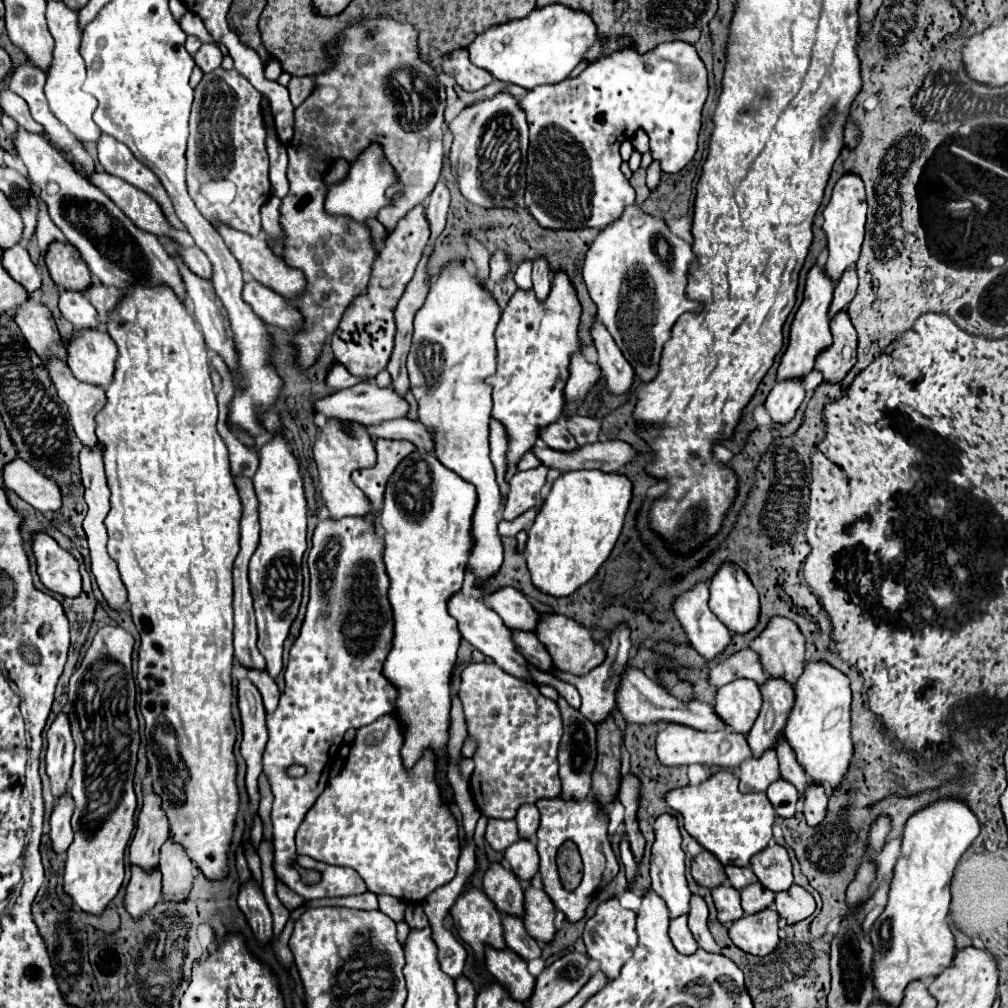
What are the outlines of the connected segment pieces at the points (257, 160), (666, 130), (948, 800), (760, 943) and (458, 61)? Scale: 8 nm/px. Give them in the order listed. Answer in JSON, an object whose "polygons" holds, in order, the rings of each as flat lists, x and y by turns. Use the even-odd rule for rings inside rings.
{"polygons":[[[218,68,204,74,194,88,194,96,186,150,188,192,212,226,220,222,238,232,262,238,260,206,270,196,266,126,260,110,262,94,236,70],[204,112,220,112,222,116,208,118,202,116]],[[662,42,640,54,636,48,622,48,586,66,576,78,560,84,546,84,520,100,530,124,530,152,526,168,526,206,546,228,604,228,618,220,634,204,634,190,620,172,620,142,632,138,638,128,650,136,650,150,664,172,680,172,696,154,700,112,708,96,706,66,694,44]],[[946,796,936,802,930,802,928,806,914,812,906,826,902,836,902,856,894,864,894,880,888,896,888,904,880,918,870,928,870,940,874,946,874,988,876,996,886,1000,888,1004,898,1006,902,1000,902,992,908,982,918,980,922,976,936,976,944,968,952,964,954,956,954,936,944,922,948,916,948,904,950,904,950,878,952,872,960,860,960,856,968,850,968,846,974,842,974,838,980,834,980,822,968,802]],[[762,910,750,916,738,918,730,930,730,940,744,952,754,956,766,956,778,944,778,912]],[[466,50,450,52,444,58,444,72,450,74,466,92,474,92,478,88,484,88,492,80,488,70,478,68,476,64,470,62]]]}

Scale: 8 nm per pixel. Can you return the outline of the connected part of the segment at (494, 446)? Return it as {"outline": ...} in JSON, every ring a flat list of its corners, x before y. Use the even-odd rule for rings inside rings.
{"outline":[[490,418,490,422,488,422,488,446,490,446,490,460,492,460,494,470,496,470,496,482,500,486,502,502,504,502,504,498,508,494,508,482,506,482,508,438,506,438,504,426,496,418]]}

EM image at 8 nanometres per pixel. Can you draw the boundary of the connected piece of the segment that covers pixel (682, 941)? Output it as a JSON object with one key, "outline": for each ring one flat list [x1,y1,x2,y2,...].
{"outline":[[682,914,670,920,670,940,680,954,694,954,698,950,698,944,688,928,688,916]]}

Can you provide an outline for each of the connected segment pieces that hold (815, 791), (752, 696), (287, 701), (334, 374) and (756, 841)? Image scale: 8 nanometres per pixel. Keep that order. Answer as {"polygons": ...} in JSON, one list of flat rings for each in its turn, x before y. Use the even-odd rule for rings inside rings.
{"polygons":[[[810,782,804,792,804,816,810,826,816,826,822,822,826,812,826,802,828,802,828,796,824,792,824,786]],[[738,678,730,684,718,688,716,694,716,712,734,732,748,732,756,712,760,710,760,690,754,680]],[[374,438,376,446,376,464,372,468,360,468,352,472,352,480,362,492,366,494,372,512,368,516,348,516,348,518,324,518,318,520,312,536,312,550,308,556,310,566,310,600,306,608,306,618,300,630,300,636,294,640,288,656,288,666,284,672,286,688,280,696,278,708,266,716,266,728,268,728,268,742,262,756,262,772,266,774,272,794,274,794,274,806,272,806,272,824,274,824,274,870,278,878,296,894,300,894,306,900,314,898,336,898,336,896,350,896,350,894,362,894,366,892,364,880,352,870,344,866,328,866,324,862,316,862,308,856,300,856,294,846,294,834,298,826,302,824,306,812,314,806,316,798,322,794,322,790,328,784,328,772,334,762,334,756,338,752,338,746,342,742,342,736,348,728,360,728,370,722,374,722,378,716,392,712,392,706,396,702,398,690,382,672,384,660,392,648,392,636,394,636,394,618,392,608,388,602,388,586,390,578,386,574,386,566,382,560,384,542,378,536,376,520,382,506,384,486,394,472,396,464,402,460,402,456,408,456,416,446,408,444,406,440,386,440,386,438],[288,764,302,764,306,768,306,774,302,778,288,778,286,766],[294,864,304,868,316,868,322,872,320,884,306,886,300,880,298,870]],[[332,362,332,366,330,366,328,372,326,372,326,384,328,384,330,388,334,388,334,390,352,387,354,384,358,384,358,382,367,380,368,378,355,377,352,376,352,374,348,374,348,372,344,370,344,366,338,364,338,362]],[[730,770,712,774,700,786,674,788,664,796,664,802,684,816,686,832,696,838,708,852,716,854,722,864,748,866,750,858,764,850,772,838,772,824,776,812,764,792,742,794,738,790,738,778]]]}

